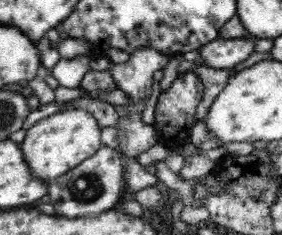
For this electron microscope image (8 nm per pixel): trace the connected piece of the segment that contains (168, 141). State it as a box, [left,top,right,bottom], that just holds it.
[154,71,205,149]

